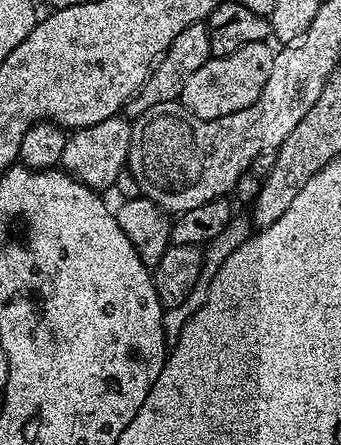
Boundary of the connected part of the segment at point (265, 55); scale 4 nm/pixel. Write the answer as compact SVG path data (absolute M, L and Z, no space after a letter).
M268 43L248 44L235 50L235 54L213 56L206 64L199 66L191 78L187 78L187 86L183 86L179 97L180 103L191 114L204 120L223 118L251 106L251 102L259 98L267 82L267 74L271 74L274 49L269 47Z

